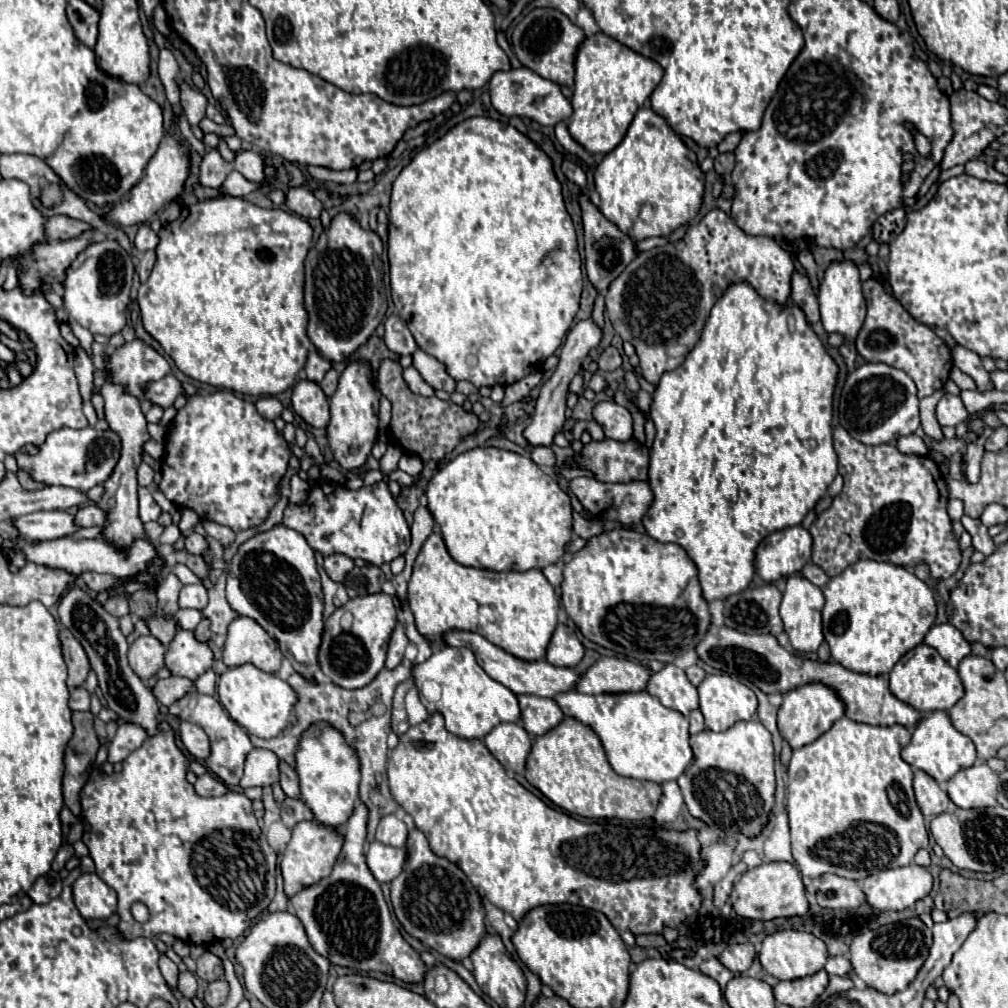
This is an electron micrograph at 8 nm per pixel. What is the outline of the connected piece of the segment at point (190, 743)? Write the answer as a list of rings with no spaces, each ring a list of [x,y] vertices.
[[[181,721],[179,735],[181,735],[181,741],[183,741],[185,749],[195,759],[205,759],[209,755],[209,737],[199,725],[189,723],[189,721]]]

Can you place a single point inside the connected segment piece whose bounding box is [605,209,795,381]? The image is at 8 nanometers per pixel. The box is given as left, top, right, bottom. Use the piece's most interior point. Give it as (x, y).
(660, 303)

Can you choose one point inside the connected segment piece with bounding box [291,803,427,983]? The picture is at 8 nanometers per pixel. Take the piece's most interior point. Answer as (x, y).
(346, 918)

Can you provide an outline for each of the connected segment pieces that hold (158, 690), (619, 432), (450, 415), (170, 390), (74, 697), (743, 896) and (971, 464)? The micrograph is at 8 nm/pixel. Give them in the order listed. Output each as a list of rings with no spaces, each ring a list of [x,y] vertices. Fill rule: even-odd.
[[[169,677],[169,679],[159,679],[153,687],[153,695],[157,701],[165,707],[173,705],[181,697],[185,697],[193,689],[193,681],[187,677]]]
[[[615,401],[597,403],[593,409],[593,417],[603,427],[605,437],[615,441],[629,441],[633,437],[631,413]]]
[[[385,359],[379,367],[379,391],[391,401],[393,405],[393,417],[391,417],[391,431],[397,439],[397,443],[409,451],[419,455],[423,461],[439,461],[443,459],[453,447],[469,433],[473,433],[479,425],[477,415],[465,413],[463,407],[455,405],[453,401],[441,401],[439,397],[421,397],[409,391],[409,387],[403,381],[403,369],[397,361]],[[431,445],[431,453],[419,453],[421,449],[427,449]]]
[[[167,375],[167,377],[159,379],[159,381],[147,383],[143,397],[145,397],[147,401],[151,401],[151,403],[155,403],[155,405],[159,405],[159,407],[165,409],[165,407],[171,407],[171,405],[173,405],[175,397],[177,397],[181,391],[183,391],[183,389],[181,389],[181,383],[179,383],[173,375]]]
[[[77,687],[77,689],[71,691],[69,707],[73,711],[89,711],[89,693],[87,693],[85,687]]]
[[[763,863],[755,869],[747,869],[741,879],[733,887],[731,905],[737,915],[745,919],[771,921],[777,917],[803,917],[809,911],[805,885],[801,881],[801,873],[793,863]]]
[[[981,431],[977,439],[967,443],[967,479],[971,483],[975,483],[979,479],[979,465],[981,465],[981,457],[985,451],[987,435],[989,435],[989,431]]]

